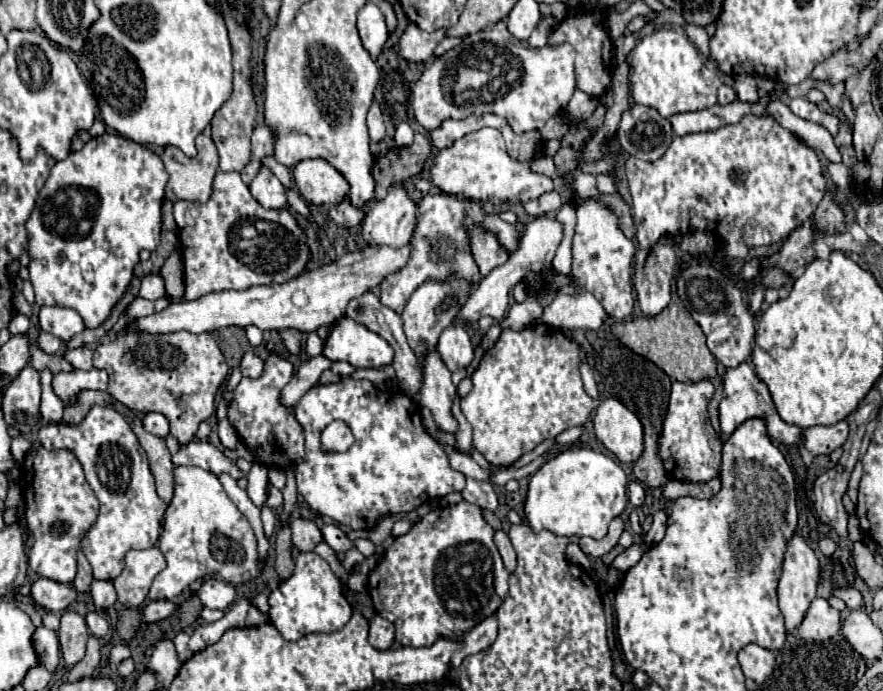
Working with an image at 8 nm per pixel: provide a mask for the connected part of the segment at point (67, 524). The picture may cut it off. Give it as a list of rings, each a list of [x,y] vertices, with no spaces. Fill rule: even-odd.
[[[39,441],[31,443],[19,475],[19,487],[25,499],[25,523],[27,531],[33,537],[29,549],[29,567],[59,583],[73,583],[77,575],[77,551],[89,525],[97,521],[99,501],[93,495],[93,489],[85,481],[81,463],[69,449],[45,449]]]

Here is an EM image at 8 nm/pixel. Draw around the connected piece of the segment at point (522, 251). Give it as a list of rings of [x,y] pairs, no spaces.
[[[537,217],[535,221],[531,221],[527,227],[525,227],[525,233],[521,237],[521,243],[519,243],[519,251],[515,251],[513,255],[509,255],[509,261],[497,269],[493,269],[487,277],[481,279],[477,291],[469,297],[469,301],[465,303],[465,307],[461,309],[459,317],[465,319],[465,321],[477,321],[485,315],[501,321],[509,309],[509,293],[511,289],[523,281],[523,277],[531,271],[541,271],[545,263],[551,263],[553,261],[553,255],[559,247],[563,239],[563,229],[559,225],[557,219],[549,219],[549,217]]]

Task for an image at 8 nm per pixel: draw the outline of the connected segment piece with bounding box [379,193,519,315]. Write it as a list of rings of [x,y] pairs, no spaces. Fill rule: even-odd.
[[[445,193],[425,195],[423,201],[419,203],[417,225],[415,225],[415,233],[411,237],[411,243],[413,243],[411,259],[401,271],[385,277],[385,281],[379,285],[381,303],[401,315],[409,297],[413,295],[413,291],[427,279],[445,279],[447,275],[457,275],[457,277],[467,277],[473,283],[479,281],[481,275],[479,275],[477,263],[473,261],[469,241],[467,241],[467,227],[473,223],[481,223],[487,231],[491,231],[509,253],[515,251],[519,231],[517,231],[517,227],[501,221],[499,215],[495,215],[495,213],[489,215],[477,203],[459,201],[453,195],[445,195]]]

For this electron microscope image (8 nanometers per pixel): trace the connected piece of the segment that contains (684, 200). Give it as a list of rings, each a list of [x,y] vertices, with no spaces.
[[[749,115],[737,125],[725,125],[717,131],[673,137],[671,147],[661,159],[649,163],[629,157],[623,169],[633,197],[633,221],[639,247],[651,247],[665,235],[673,237],[687,231],[709,229],[721,237],[727,257],[743,259],[749,247],[773,245],[785,239],[813,215],[825,195],[825,177],[815,151],[771,117]]]

